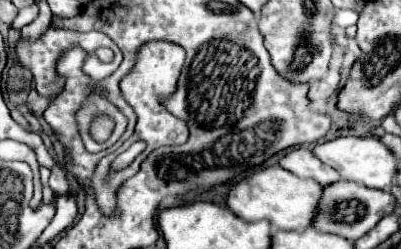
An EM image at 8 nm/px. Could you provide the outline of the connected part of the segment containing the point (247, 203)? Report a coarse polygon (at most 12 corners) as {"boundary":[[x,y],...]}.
{"boundary":[[275,165],[239,181],[227,207],[283,231],[313,225],[323,187]]}

